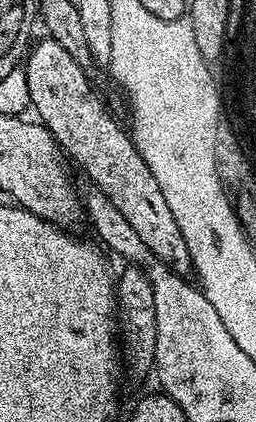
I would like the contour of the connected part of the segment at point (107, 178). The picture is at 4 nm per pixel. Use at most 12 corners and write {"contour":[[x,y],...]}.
{"contour":[[50,36],[27,97],[64,155],[149,252],[190,275],[189,248],[135,139]]}

